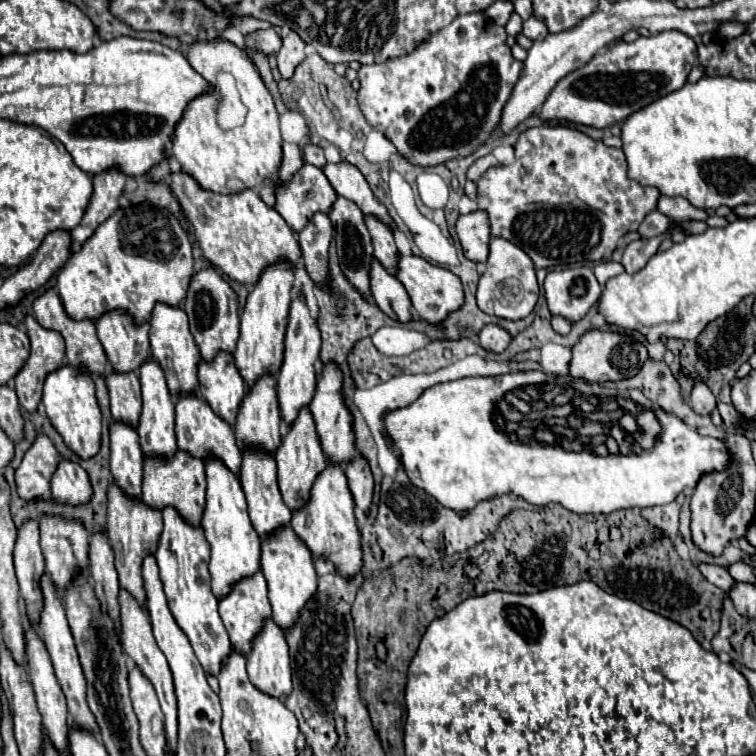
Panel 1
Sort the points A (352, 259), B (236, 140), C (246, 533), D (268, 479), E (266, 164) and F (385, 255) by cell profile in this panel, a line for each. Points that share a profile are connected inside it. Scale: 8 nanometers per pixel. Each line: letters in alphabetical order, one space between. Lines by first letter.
A
B E
C
D
F

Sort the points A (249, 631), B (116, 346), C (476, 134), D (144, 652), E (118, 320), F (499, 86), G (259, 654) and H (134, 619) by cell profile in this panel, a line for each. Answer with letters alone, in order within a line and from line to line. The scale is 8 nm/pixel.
A
B E
C F
D H
G

